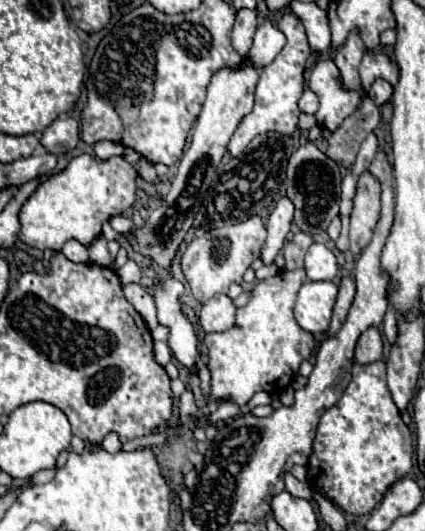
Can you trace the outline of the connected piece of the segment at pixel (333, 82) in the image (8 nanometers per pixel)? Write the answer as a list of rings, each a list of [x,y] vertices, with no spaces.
[[[332,59],[316,63],[316,67],[310,73],[308,87],[318,95],[320,101],[316,121],[328,131],[336,131],[344,117],[354,113],[360,103],[360,93],[342,89],[340,73]]]

